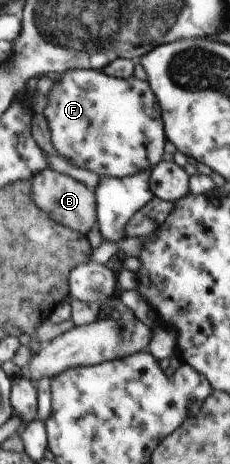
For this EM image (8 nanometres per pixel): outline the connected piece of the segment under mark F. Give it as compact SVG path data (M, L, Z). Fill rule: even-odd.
M69 69L60 75L51 89L44 115L57 153L75 166L94 172L100 177L100 183L105 178L122 179L144 170L152 170L162 159L165 131L162 131L156 96L146 80L134 76L128 79L117 78L100 70Z

